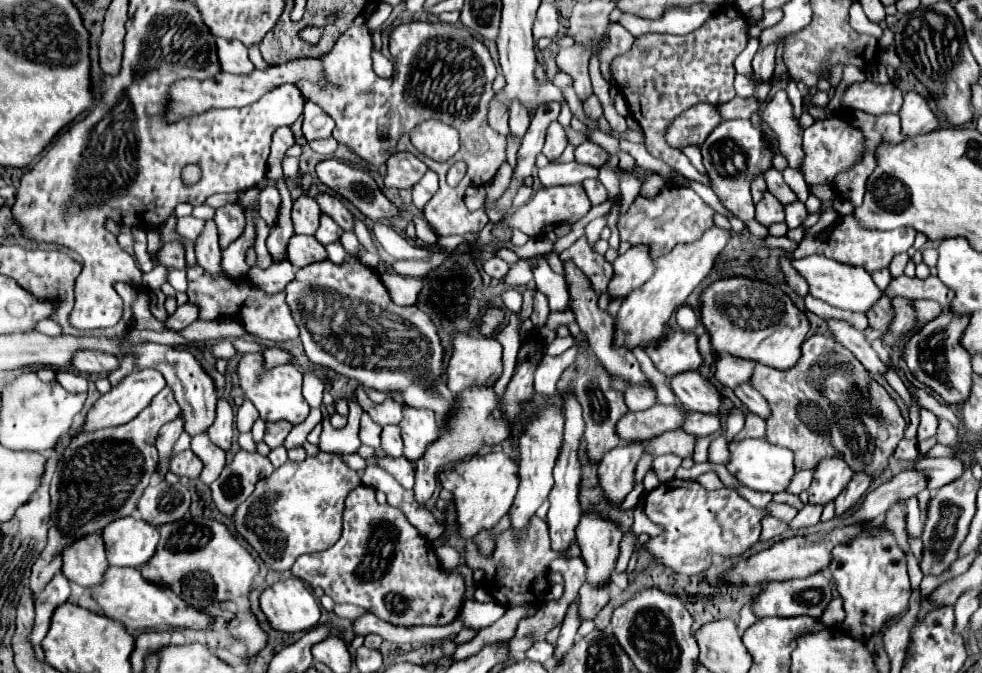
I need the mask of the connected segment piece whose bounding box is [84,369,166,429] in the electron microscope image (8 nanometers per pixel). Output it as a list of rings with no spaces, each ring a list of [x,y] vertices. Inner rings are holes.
[[[144,369],[144,371],[132,371],[128,377],[124,377],[114,389],[110,389],[106,395],[102,395],[96,405],[88,411],[84,429],[100,429],[100,427],[114,427],[124,425],[126,421],[132,421],[144,405],[148,405],[162,389],[166,387],[164,375],[156,369]]]

